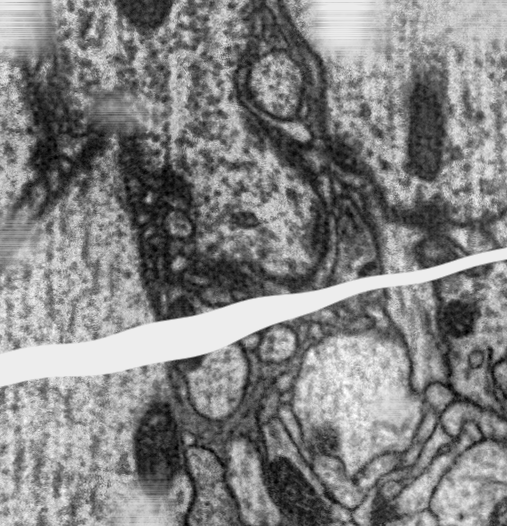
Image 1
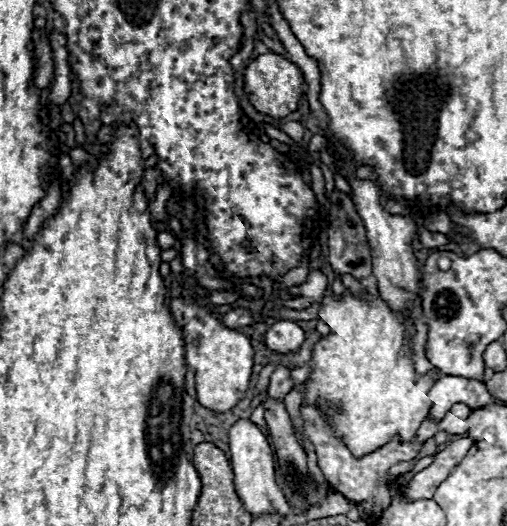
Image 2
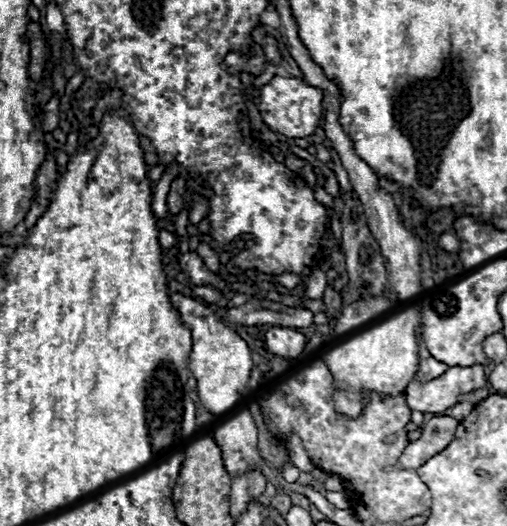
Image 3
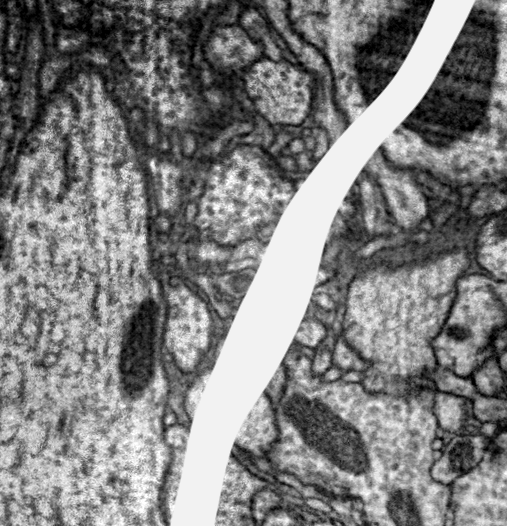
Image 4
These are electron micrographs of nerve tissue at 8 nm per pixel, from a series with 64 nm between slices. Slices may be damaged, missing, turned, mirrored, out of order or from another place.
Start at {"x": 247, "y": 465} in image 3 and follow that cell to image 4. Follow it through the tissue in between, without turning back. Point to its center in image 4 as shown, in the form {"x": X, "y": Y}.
{"x": 251, "y": 422}

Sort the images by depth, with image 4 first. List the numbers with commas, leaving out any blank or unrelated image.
4, 3, 2, 1

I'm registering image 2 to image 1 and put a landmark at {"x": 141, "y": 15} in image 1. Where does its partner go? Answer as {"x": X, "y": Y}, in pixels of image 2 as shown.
{"x": 135, "y": 16}

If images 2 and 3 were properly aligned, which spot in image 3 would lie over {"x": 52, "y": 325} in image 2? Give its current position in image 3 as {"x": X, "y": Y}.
{"x": 49, "y": 327}

